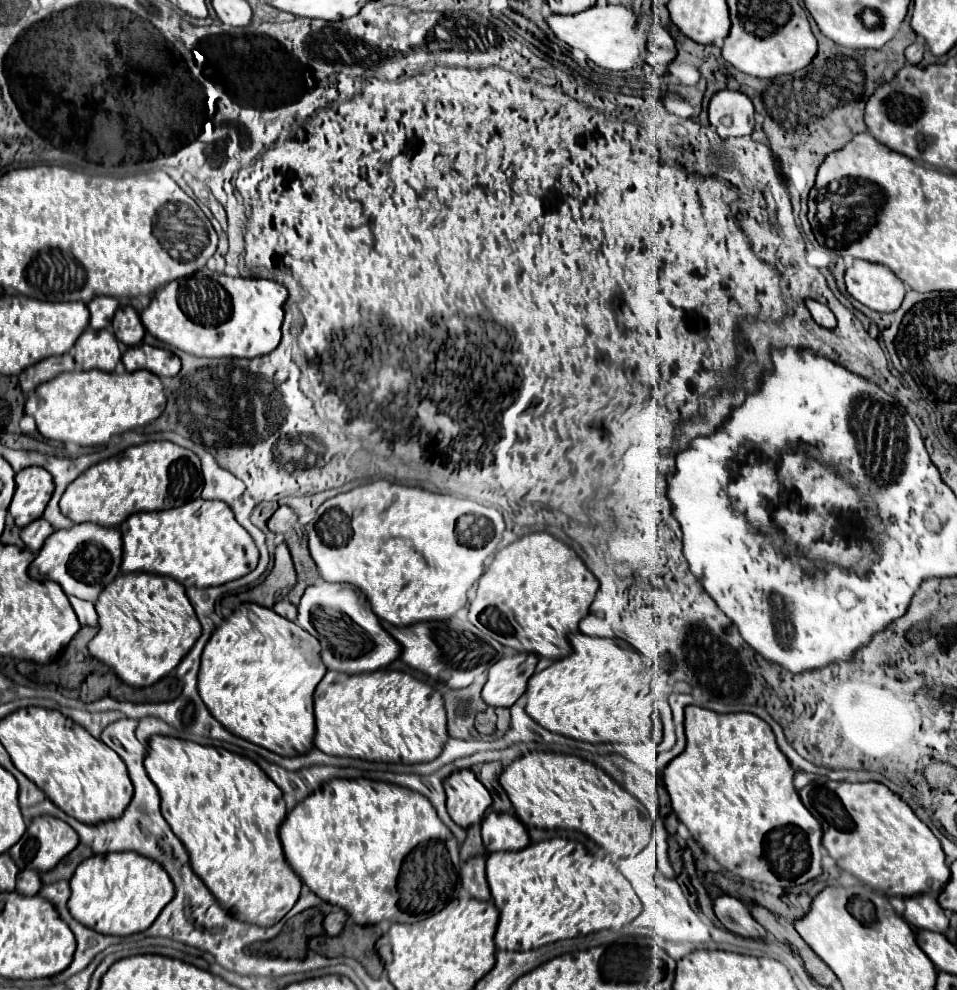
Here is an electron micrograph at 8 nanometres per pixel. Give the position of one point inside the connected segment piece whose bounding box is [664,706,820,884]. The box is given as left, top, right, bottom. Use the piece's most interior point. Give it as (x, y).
(706, 782)

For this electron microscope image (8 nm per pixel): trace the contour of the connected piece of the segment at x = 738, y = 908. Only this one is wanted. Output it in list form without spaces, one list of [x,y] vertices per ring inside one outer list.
[[[720,896],[714,900],[716,918],[728,928],[730,932],[746,938],[766,938],[766,930],[750,916],[750,912],[732,896]]]

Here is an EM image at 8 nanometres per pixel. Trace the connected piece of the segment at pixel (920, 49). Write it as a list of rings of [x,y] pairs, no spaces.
[[[914,42],[914,44],[910,44],[910,46],[906,48],[906,60],[908,60],[910,64],[918,64],[918,62],[922,60],[924,50],[926,50],[924,42]]]

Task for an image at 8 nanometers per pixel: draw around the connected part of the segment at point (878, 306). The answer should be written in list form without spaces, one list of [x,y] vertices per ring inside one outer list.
[[[854,260],[846,270],[846,288],[864,306],[876,312],[894,312],[904,300],[904,284],[886,268]]]

